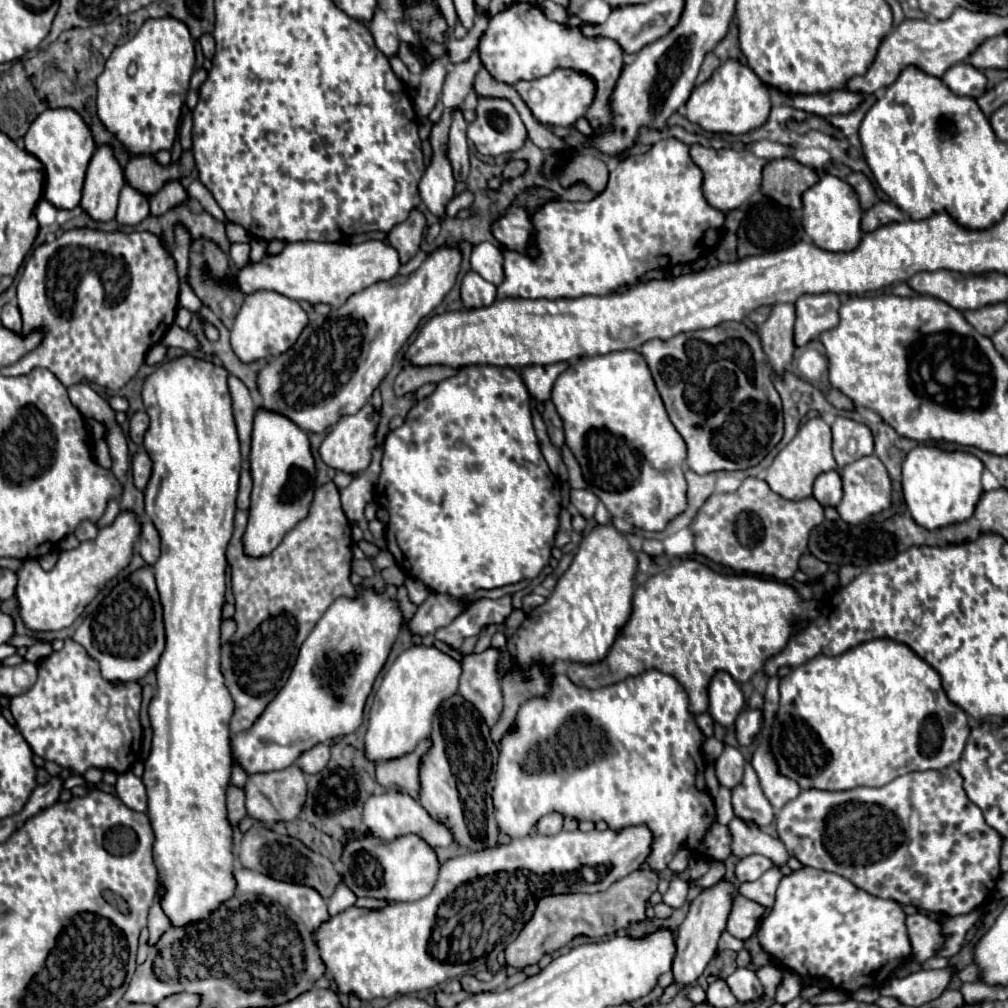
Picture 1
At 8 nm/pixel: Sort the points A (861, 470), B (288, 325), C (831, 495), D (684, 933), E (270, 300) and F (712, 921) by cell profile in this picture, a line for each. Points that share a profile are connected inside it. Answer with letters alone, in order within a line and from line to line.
A
B E
C
D F

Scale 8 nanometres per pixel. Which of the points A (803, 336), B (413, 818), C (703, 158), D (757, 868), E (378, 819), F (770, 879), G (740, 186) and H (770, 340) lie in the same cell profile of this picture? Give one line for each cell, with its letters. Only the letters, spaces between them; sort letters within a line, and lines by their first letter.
A
B E
C G
D
F
H

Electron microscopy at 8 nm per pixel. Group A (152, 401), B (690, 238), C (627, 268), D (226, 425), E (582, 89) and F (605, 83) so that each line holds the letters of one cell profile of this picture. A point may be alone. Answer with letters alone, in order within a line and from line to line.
A D
B C
E
F

